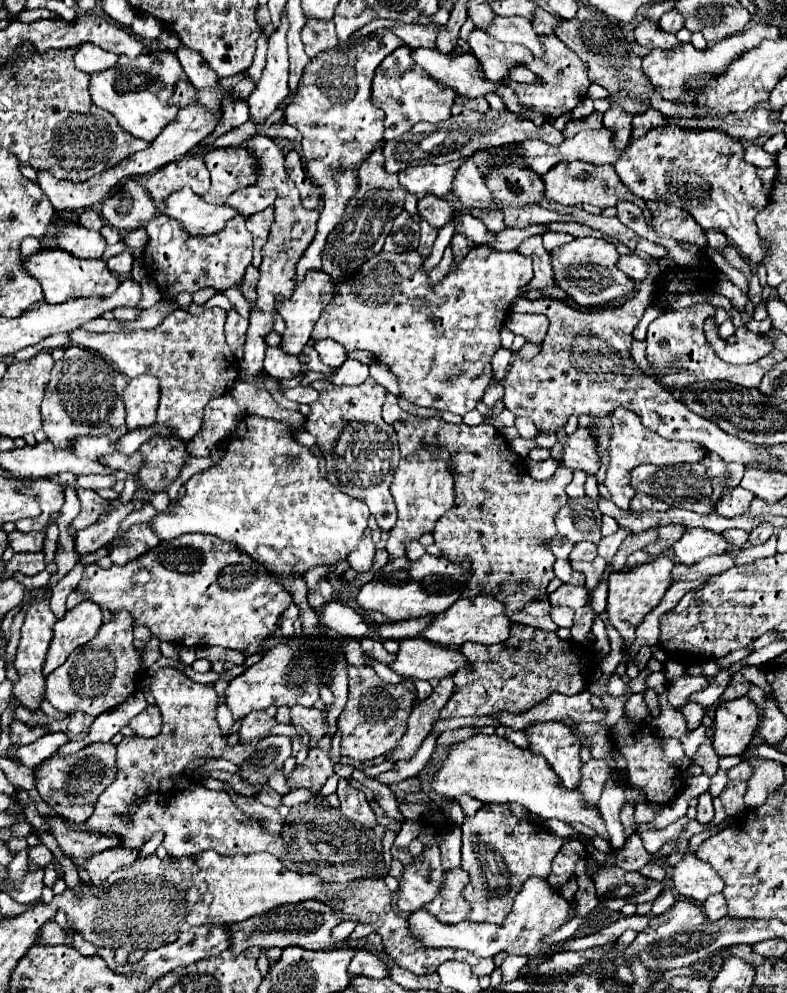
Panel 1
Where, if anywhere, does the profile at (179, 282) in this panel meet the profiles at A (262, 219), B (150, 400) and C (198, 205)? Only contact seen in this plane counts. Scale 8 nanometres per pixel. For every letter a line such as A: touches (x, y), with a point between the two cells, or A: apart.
A: touches (252, 239)
B: apart
C: touches (198, 234)

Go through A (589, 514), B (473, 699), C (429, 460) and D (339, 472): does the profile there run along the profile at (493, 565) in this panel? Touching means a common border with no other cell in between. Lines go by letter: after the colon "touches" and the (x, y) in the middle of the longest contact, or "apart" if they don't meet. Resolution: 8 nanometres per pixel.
A: touches (556, 515)
B: touches (533, 627)
C: touches (449, 472)
D: touches (397, 441)

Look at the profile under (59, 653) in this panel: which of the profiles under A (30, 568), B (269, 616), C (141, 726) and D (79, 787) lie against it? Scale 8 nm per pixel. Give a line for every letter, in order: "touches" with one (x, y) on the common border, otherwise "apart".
A: apart
B: touches (95, 603)
C: apart
D: apart

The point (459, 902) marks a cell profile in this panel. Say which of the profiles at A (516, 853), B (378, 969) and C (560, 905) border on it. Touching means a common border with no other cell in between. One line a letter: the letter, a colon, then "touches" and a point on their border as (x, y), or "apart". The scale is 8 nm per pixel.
A: touches (464, 890)
B: apart
C: touches (442, 921)

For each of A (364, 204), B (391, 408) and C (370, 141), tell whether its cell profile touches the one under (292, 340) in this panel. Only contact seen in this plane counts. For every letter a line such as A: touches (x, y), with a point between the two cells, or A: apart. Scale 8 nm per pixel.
A: touches (328, 275)
B: apart
C: touches (306, 274)

